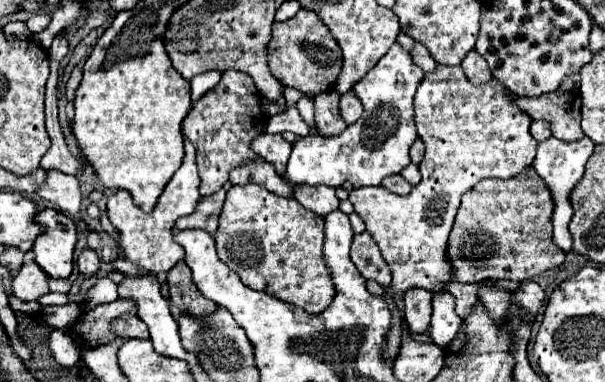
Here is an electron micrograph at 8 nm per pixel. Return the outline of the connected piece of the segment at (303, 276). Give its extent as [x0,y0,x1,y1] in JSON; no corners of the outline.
[215,184,335,314]

